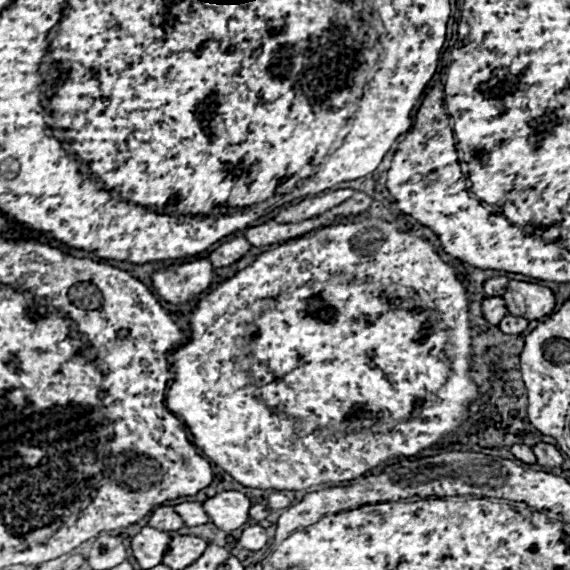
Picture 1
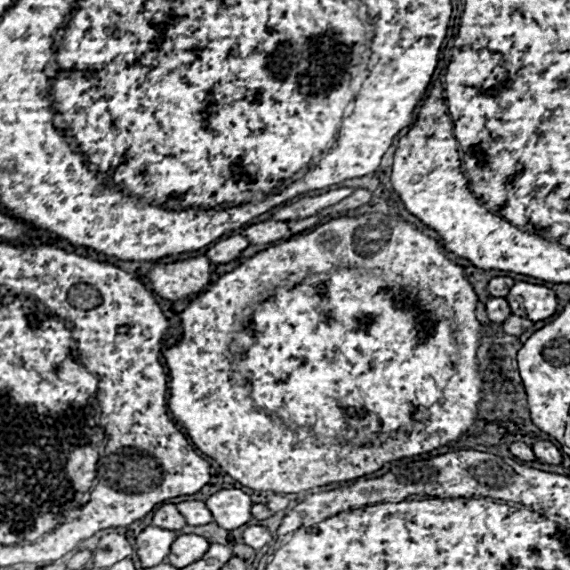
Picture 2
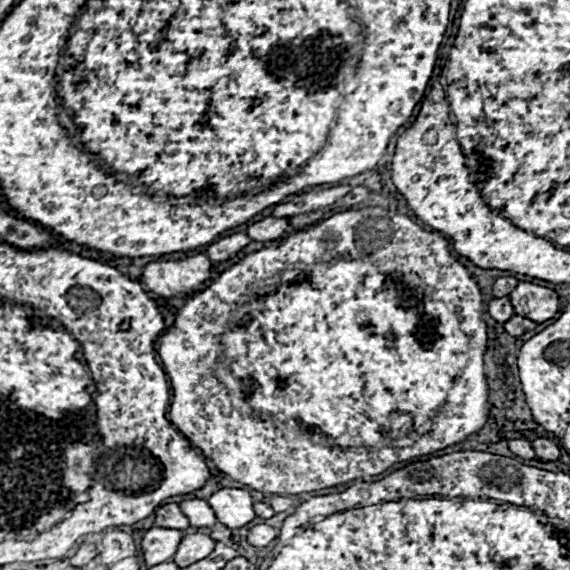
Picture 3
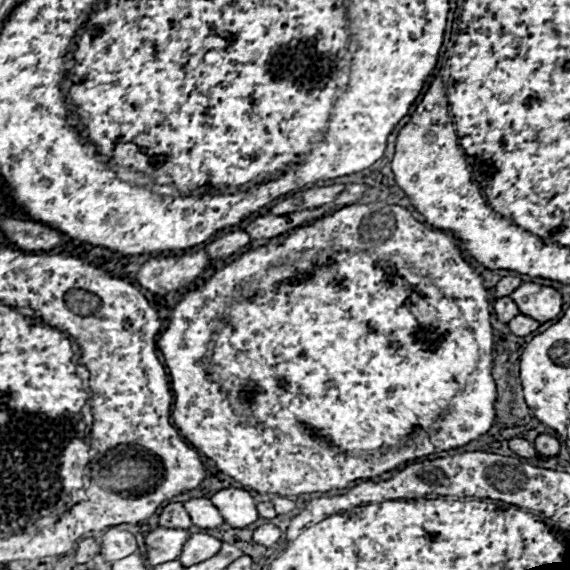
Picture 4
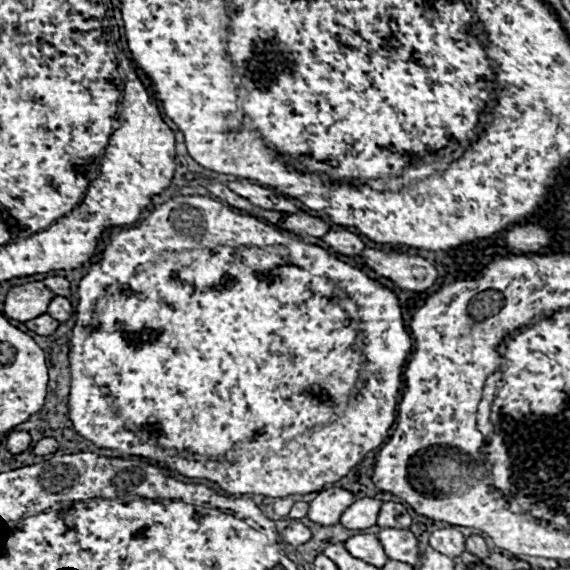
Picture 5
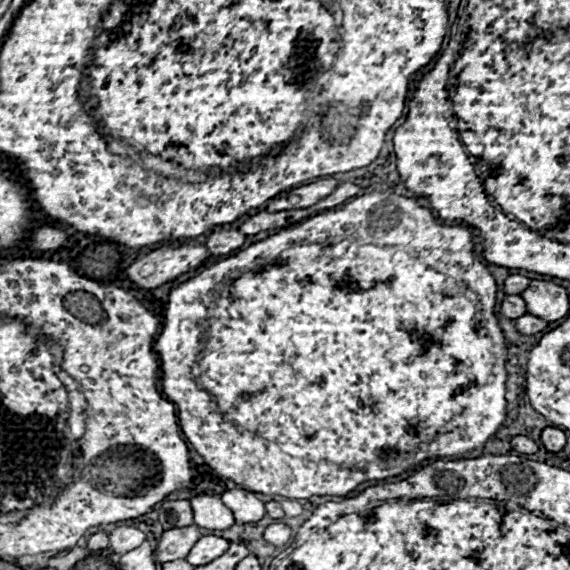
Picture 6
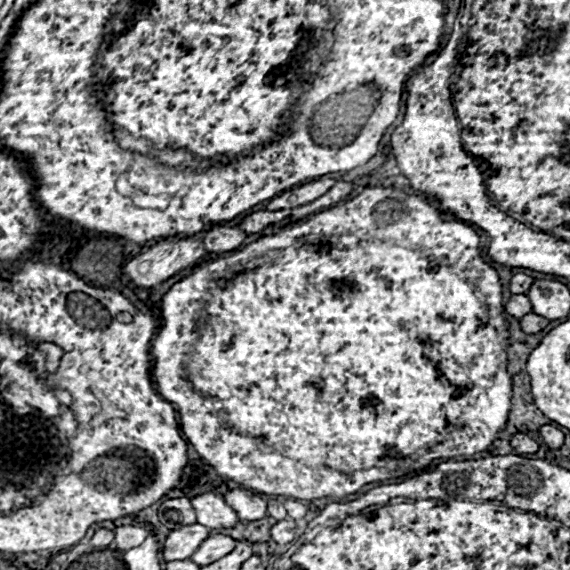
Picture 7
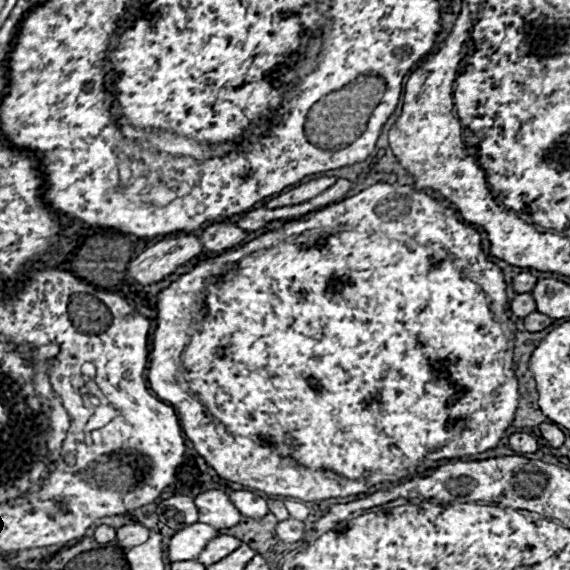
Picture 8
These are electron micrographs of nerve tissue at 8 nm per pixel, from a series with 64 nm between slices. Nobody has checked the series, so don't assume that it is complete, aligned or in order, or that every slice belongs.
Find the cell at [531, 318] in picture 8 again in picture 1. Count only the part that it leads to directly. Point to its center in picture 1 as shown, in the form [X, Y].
[511, 325]

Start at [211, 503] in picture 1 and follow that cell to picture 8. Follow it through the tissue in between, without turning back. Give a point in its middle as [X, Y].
[252, 506]

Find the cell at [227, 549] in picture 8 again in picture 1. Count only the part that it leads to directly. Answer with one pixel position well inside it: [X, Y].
[184, 551]

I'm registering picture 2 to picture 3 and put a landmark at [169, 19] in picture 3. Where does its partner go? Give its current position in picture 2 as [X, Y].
[169, 19]

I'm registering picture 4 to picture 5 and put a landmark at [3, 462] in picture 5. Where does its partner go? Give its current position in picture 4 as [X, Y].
[566, 462]

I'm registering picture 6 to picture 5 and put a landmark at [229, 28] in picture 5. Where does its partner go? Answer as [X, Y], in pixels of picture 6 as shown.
[340, 28]

